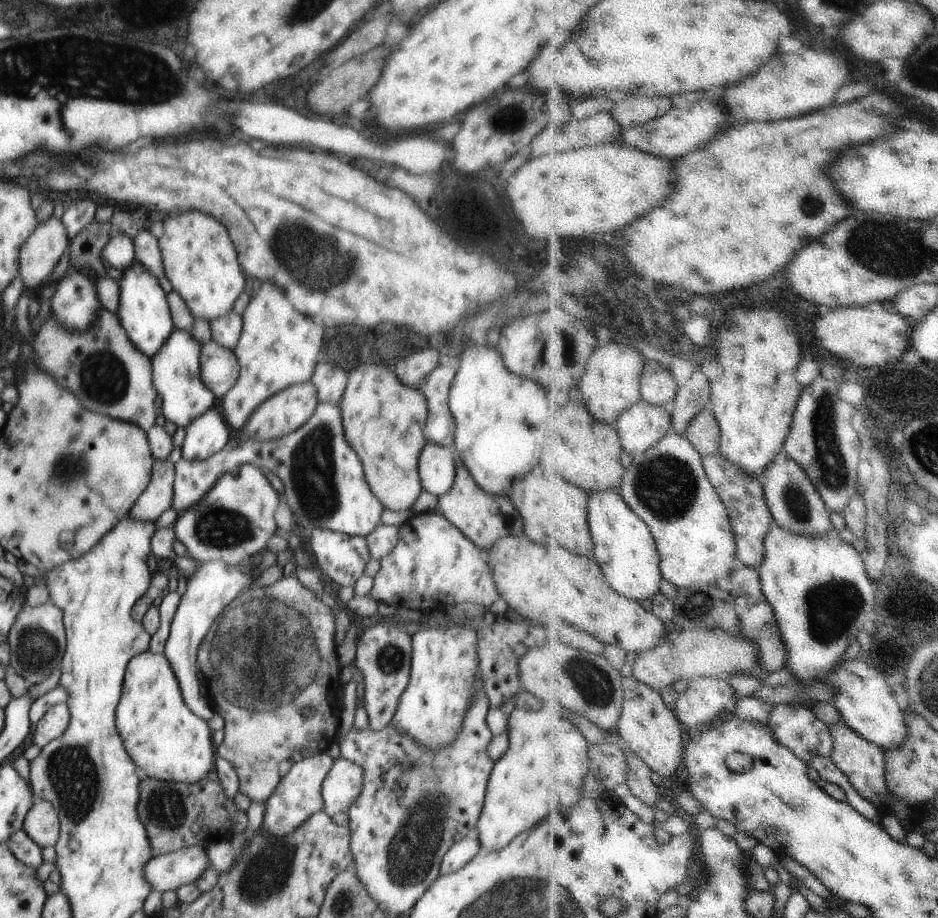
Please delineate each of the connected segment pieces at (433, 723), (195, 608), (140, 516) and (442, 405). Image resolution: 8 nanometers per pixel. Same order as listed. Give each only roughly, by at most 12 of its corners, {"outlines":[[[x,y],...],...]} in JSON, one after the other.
{"outlines":[[[477,634],[411,636],[398,730],[451,745],[473,699]],[[224,561],[187,578],[163,655],[186,706],[214,714],[197,652],[215,618],[257,577]],[[155,459],[129,512],[154,521],[172,507],[175,466]],[[438,366],[418,384],[427,400],[425,439],[455,444],[449,392],[456,367]]]}

